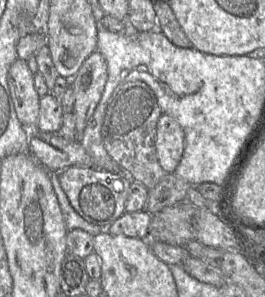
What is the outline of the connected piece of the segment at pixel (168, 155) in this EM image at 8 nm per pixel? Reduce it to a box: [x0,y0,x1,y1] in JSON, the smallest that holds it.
[155,114,185,173]

